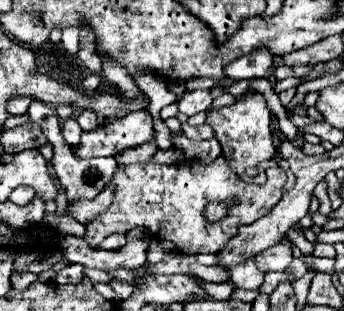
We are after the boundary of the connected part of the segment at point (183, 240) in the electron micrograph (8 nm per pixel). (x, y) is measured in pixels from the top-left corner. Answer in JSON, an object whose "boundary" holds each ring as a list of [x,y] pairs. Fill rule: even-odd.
{"boundary":[[[224,154],[210,164],[184,160],[170,166],[152,162],[120,166],[108,184],[114,188],[110,208],[86,222],[86,234],[82,238],[88,242],[88,246],[96,248],[110,234],[126,234],[132,228],[142,226],[156,238],[172,242],[182,254],[218,254],[224,248],[224,242],[238,234],[240,226],[248,226],[256,218],[262,218],[280,200],[286,184],[286,172],[280,166],[272,166],[266,170],[266,178],[266,184],[262,186],[242,182],[236,174],[232,174]],[[230,198],[236,198],[240,204],[232,206],[224,220],[208,222],[204,218],[204,208],[208,202]]]}

